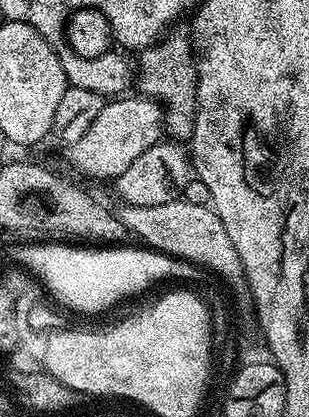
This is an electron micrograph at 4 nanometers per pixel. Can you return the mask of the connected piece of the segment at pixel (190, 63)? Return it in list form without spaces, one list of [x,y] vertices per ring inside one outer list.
[[[179,27],[173,28],[171,32],[167,35],[160,37],[155,44],[150,45],[147,48],[139,50],[138,57],[140,57],[140,65],[138,61],[138,72],[134,77],[134,85],[143,96],[151,97],[153,101],[160,102],[163,110],[164,110],[164,128],[166,130],[167,136],[169,138],[175,139],[177,142],[184,143],[189,140],[192,136],[192,132],[194,131],[194,119],[196,118],[196,58],[194,56],[194,50],[192,47],[192,38],[190,36],[189,30],[187,28],[178,29]]]

